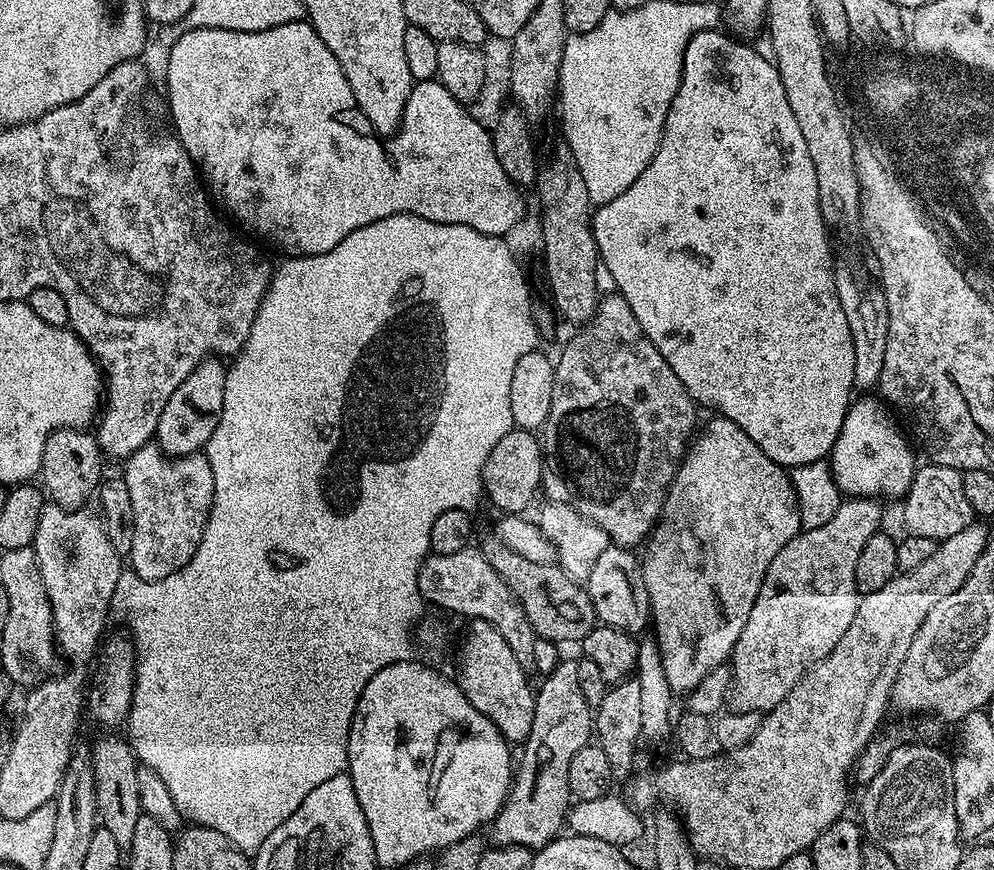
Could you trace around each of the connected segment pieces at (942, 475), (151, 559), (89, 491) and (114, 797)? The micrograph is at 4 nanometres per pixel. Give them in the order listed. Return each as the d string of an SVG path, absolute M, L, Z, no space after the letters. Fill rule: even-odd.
M924 462L919 465L910 482L910 490L902 497L904 504L904 532L918 538L930 538L937 542L966 530L974 523L974 513L962 486L962 472L959 468Z
M155 442L142 446L134 455L128 457L127 460L123 461L122 468L124 468L122 479L126 482L126 490L130 490L130 506L134 506L134 542L126 553L127 559L132 559L131 571L143 580L161 580L178 570L182 570L182 566L186 566L186 562L190 562L190 558L194 558L194 550L198 550L198 542L202 542L202 534L208 525L208 515L214 502L214 470L210 470L210 462L204 452L195 452L189 456L168 456Z
M59 428L49 434L46 446L42 446L38 480L51 503L57 504L59 508L80 510L87 505L84 503L91 496L93 499L97 495L101 479L105 475L104 463L106 460L101 453L100 443L91 431L82 428Z
M100 734L90 747L94 766L94 790L96 791L96 814L101 825L111 831L122 850L132 847L134 825L142 814L138 798L138 770L140 766L132 745L120 734Z

